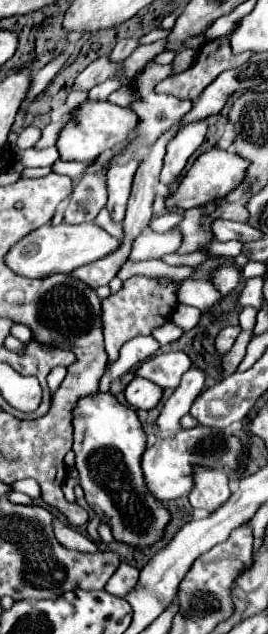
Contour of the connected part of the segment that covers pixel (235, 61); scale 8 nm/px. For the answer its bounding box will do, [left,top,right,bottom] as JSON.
[157,34,251,100]

